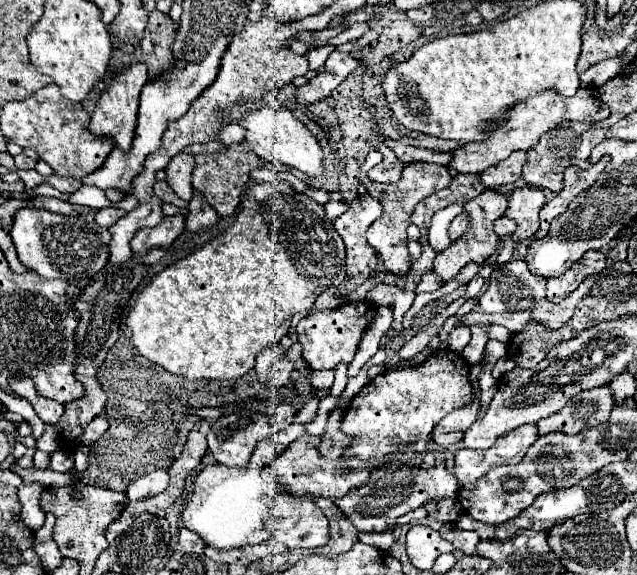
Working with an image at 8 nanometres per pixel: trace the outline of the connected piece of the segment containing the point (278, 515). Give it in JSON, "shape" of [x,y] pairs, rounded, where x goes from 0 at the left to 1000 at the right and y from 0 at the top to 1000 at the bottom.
{"shape":[[[457,737],[447,751],[432,751],[432,758],[410,765],[403,779],[397,783],[397,797],[388,814],[359,814],[350,807],[322,810],[309,824],[306,842],[303,842],[303,859],[297,863],[297,873],[284,894],[287,915],[312,929],[325,950],[344,953],[344,957],[366,957],[366,953],[388,950],[388,946],[410,946],[422,936],[441,936],[441,943],[451,953],[498,953],[498,950],[513,946],[516,904],[510,901],[510,894],[495,880],[491,870],[485,870],[485,863],[454,863],[454,856],[444,856],[435,842],[435,821],[429,821],[425,814],[429,797],[444,790],[447,779],[473,758],[479,758],[479,741]]]}

